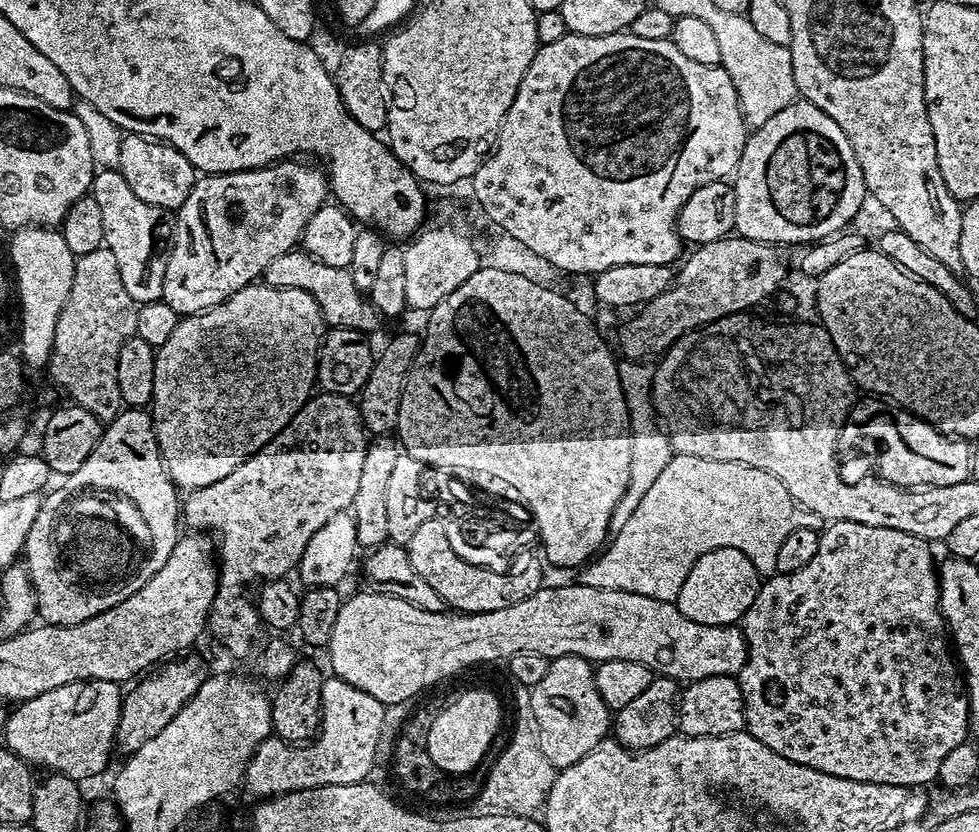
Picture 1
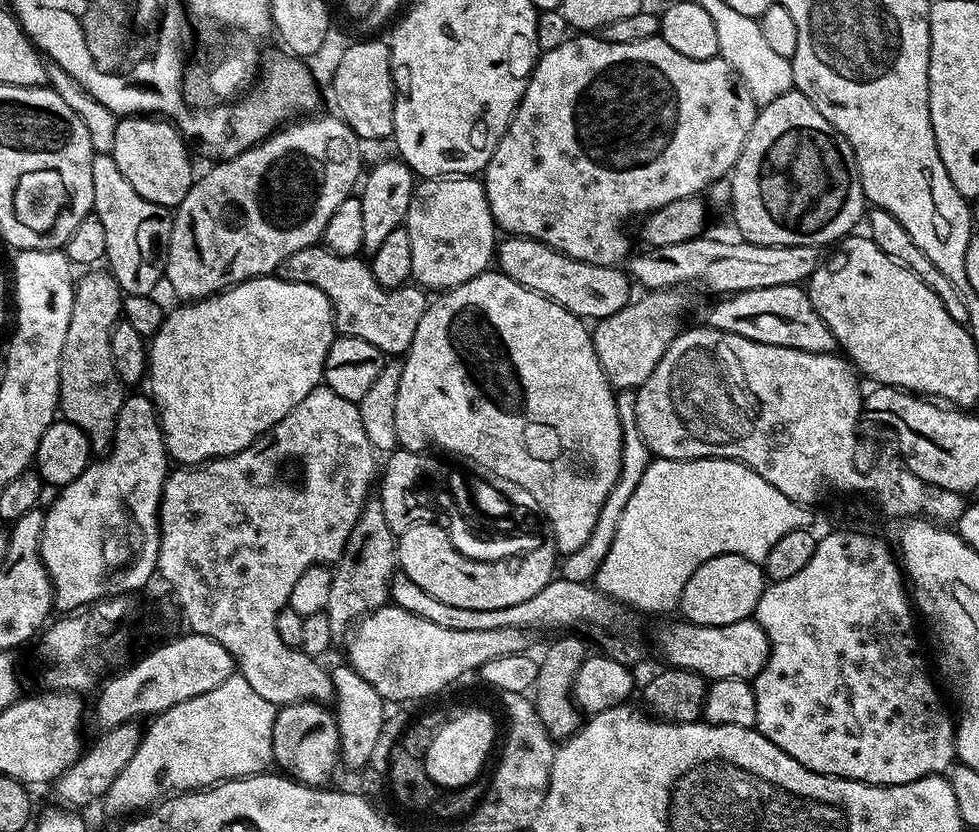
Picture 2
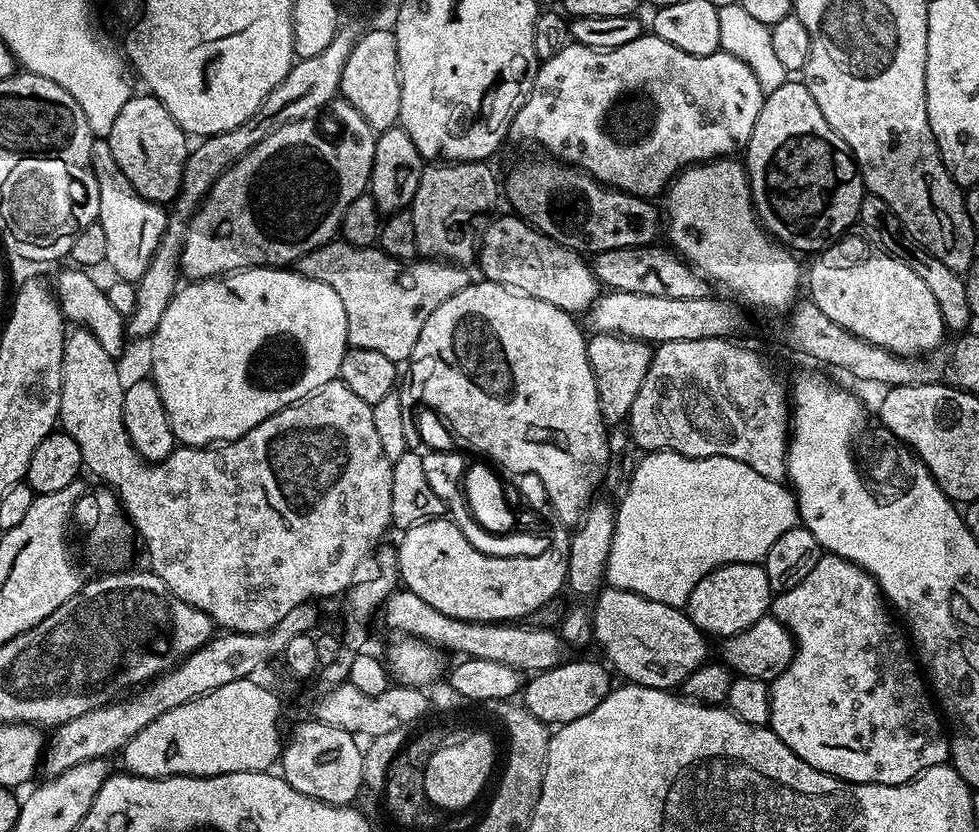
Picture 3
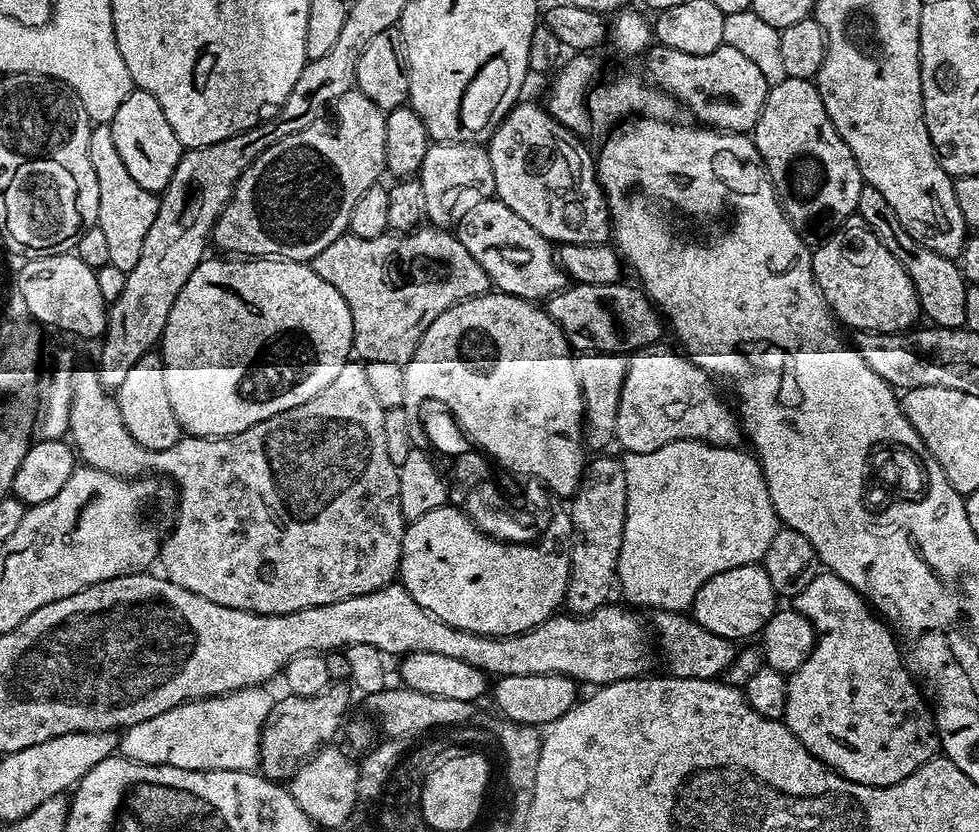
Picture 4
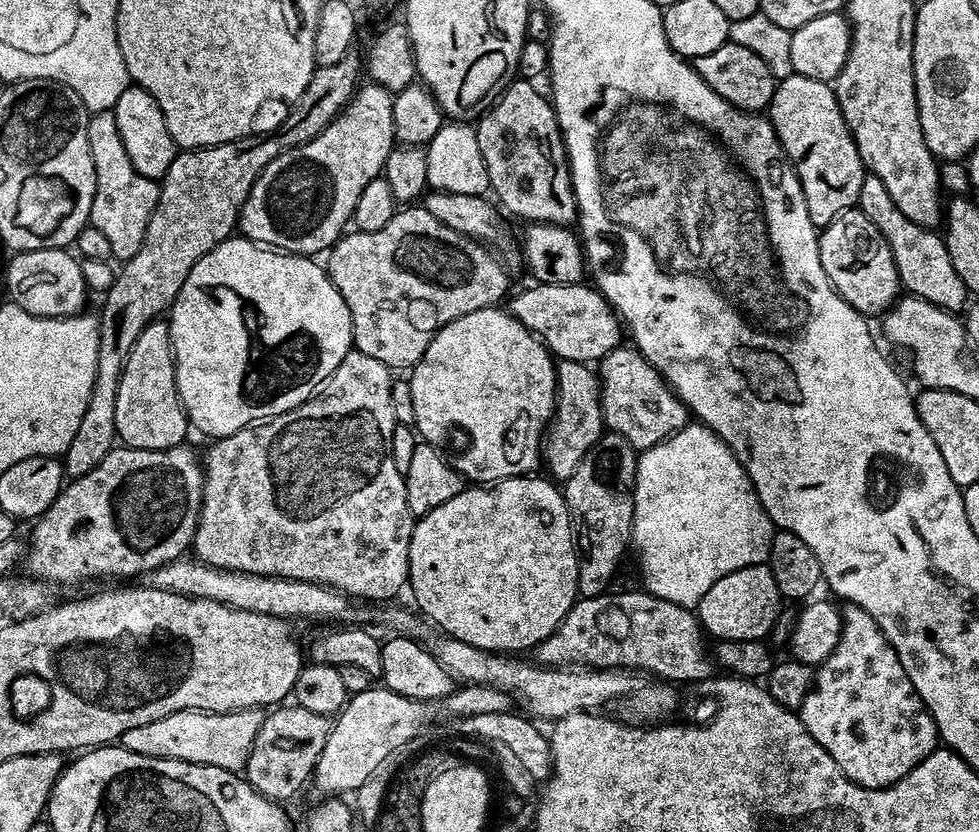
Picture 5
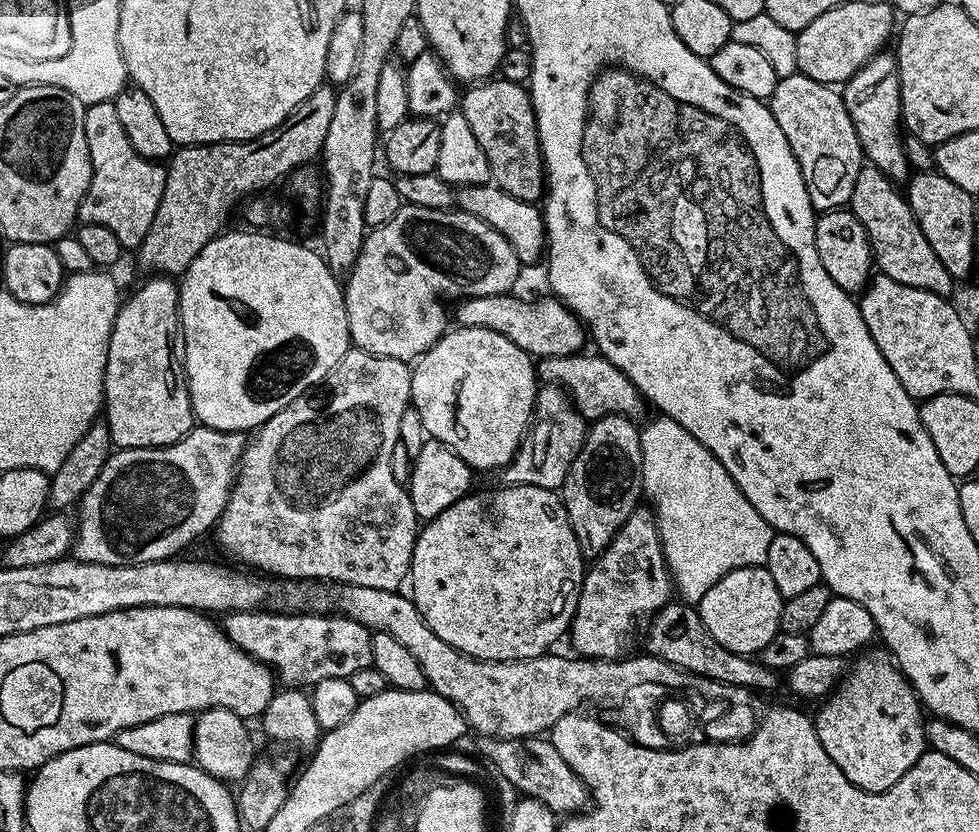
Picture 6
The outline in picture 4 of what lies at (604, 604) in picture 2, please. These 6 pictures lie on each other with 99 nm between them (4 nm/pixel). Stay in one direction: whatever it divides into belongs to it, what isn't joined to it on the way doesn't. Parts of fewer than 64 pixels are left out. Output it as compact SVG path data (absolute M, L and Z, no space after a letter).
M659 610L653 611L651 613L652 616L652 624L651 627L654 629L656 627L656 632L660 635L660 648L658 644L658 656L664 659L664 664L666 667L667 675L669 676L677 676L678 678L698 678L699 680L715 680L717 678L723 677L725 670L727 667L730 666L732 662L734 662L736 655L737 655L737 645L733 643L733 641L727 640L726 638L722 638L722 634L713 634L711 630L706 630L706 626L702 626L698 621L693 620L691 615L682 613L682 612L661 612Z

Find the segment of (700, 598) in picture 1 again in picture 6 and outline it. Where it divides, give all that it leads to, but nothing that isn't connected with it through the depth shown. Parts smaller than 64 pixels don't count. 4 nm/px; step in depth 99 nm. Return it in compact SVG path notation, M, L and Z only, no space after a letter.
M767 567L739 568L714 582L706 594L702 594L698 611L706 630L726 646L726 650L743 656L759 654L766 642L780 631L780 615L785 597L781 596L774 578Z

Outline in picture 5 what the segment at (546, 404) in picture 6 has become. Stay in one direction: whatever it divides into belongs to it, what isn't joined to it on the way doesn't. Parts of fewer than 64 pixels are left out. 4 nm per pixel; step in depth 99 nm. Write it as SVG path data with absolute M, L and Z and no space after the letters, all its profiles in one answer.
M562 360L556 364L556 412L558 418L549 423L542 441L542 460L546 468L548 464L549 473L547 472L547 475L553 481L566 482L574 474L574 470L578 470L578 462L586 458L588 451L600 441L606 431L600 401L600 378L597 369L591 363L583 364L573 360Z

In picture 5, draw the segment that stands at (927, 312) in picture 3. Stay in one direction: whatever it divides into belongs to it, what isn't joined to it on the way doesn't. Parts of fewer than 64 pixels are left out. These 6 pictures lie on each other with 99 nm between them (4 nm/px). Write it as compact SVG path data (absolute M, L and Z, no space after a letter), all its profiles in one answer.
M859 207L847 208L822 229L819 238L822 270L826 270L832 289L866 318L886 313L901 295L902 285L890 246L878 226Z

